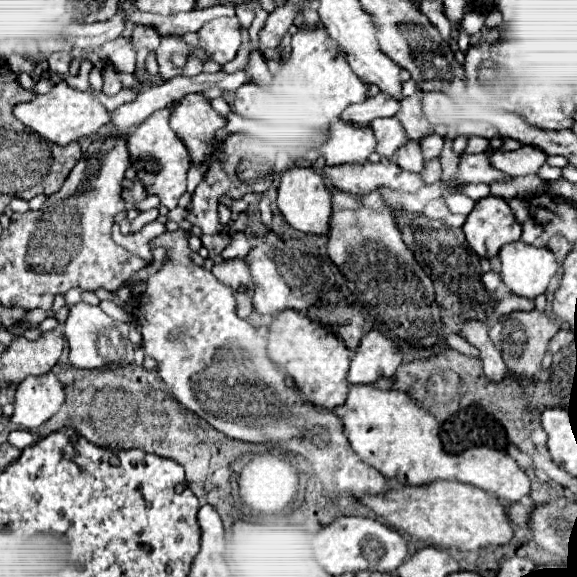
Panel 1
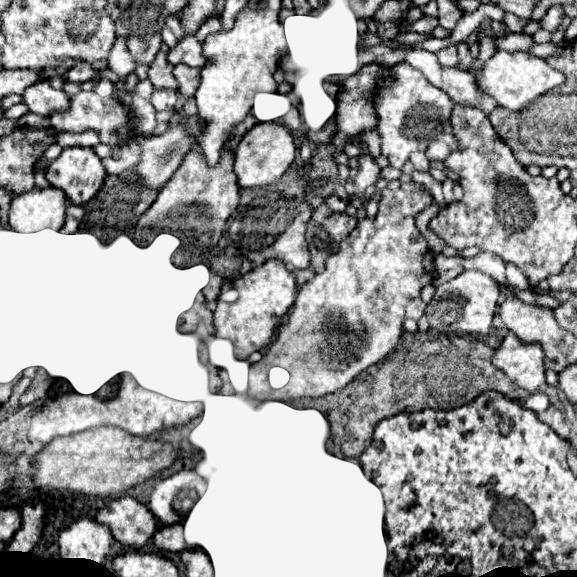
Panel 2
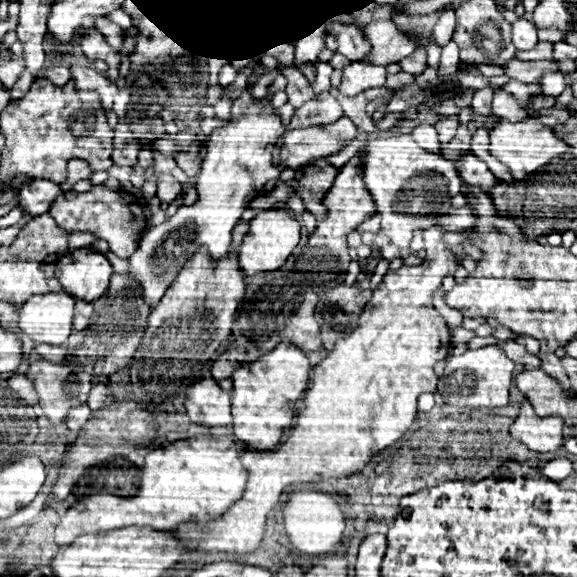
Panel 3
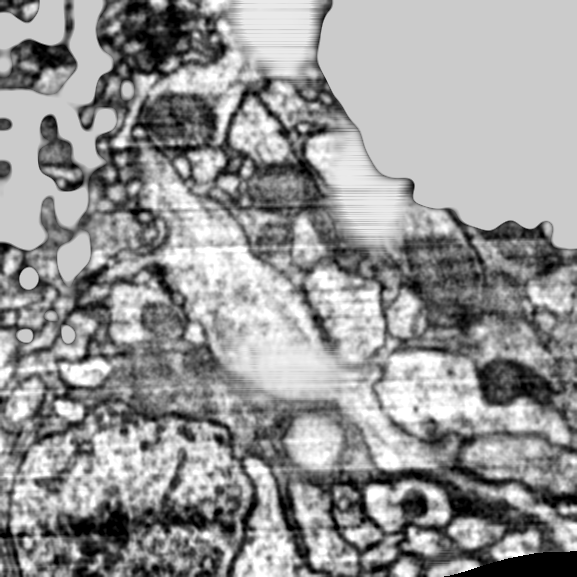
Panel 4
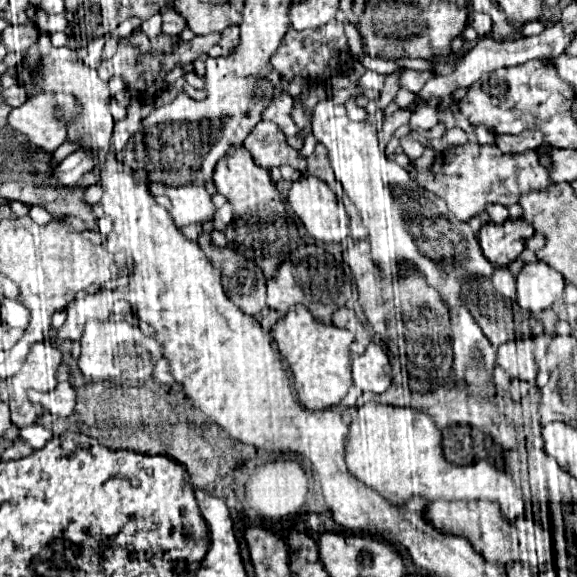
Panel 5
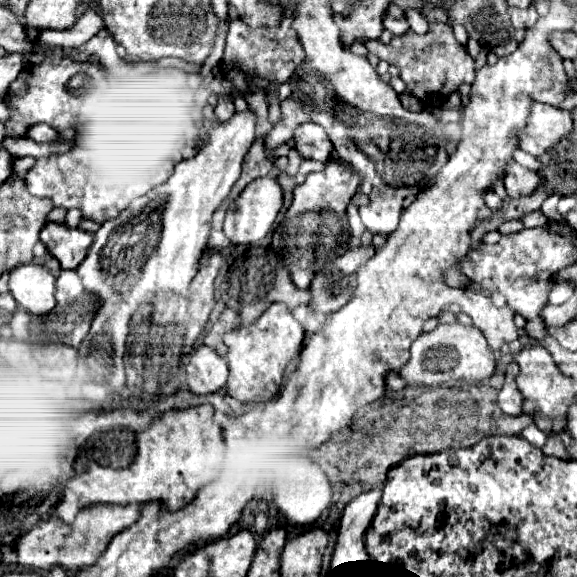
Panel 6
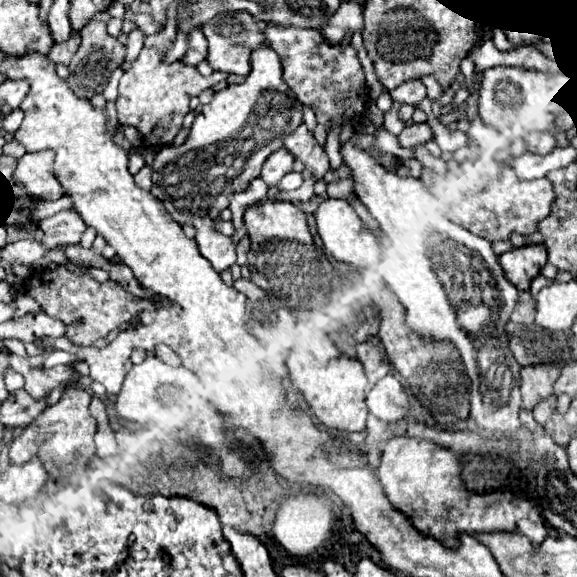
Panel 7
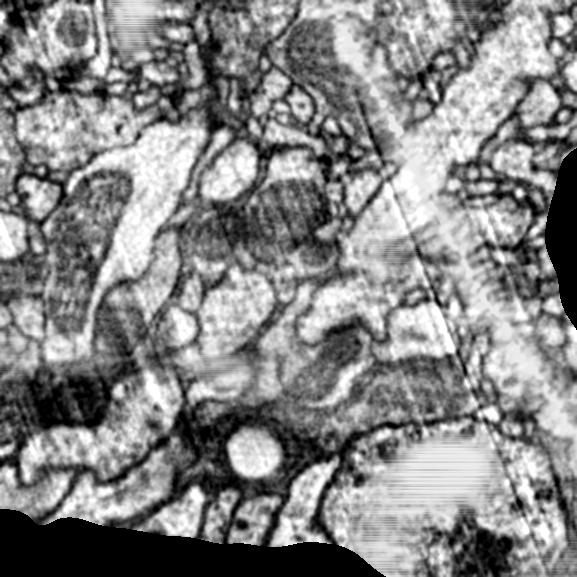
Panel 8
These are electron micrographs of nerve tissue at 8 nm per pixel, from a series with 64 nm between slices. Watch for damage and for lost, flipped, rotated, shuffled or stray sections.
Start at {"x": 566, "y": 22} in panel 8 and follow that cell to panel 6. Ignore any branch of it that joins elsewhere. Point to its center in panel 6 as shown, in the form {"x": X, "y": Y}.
{"x": 567, "y": 44}

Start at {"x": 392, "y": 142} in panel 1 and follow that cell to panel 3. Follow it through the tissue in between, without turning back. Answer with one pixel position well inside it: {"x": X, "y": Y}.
{"x": 192, "y": 165}

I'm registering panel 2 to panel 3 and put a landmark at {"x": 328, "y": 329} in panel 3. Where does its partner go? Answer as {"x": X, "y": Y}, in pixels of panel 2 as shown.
{"x": 314, "y": 248}

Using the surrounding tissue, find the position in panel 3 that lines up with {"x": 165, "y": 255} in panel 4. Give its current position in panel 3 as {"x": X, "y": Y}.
{"x": 444, "y": 322}

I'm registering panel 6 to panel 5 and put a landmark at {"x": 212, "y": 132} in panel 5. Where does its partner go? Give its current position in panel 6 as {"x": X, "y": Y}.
{"x": 364, "y": 132}

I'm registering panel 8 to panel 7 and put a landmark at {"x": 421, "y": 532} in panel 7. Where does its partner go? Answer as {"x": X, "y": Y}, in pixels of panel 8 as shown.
{"x": 144, "y": 459}

